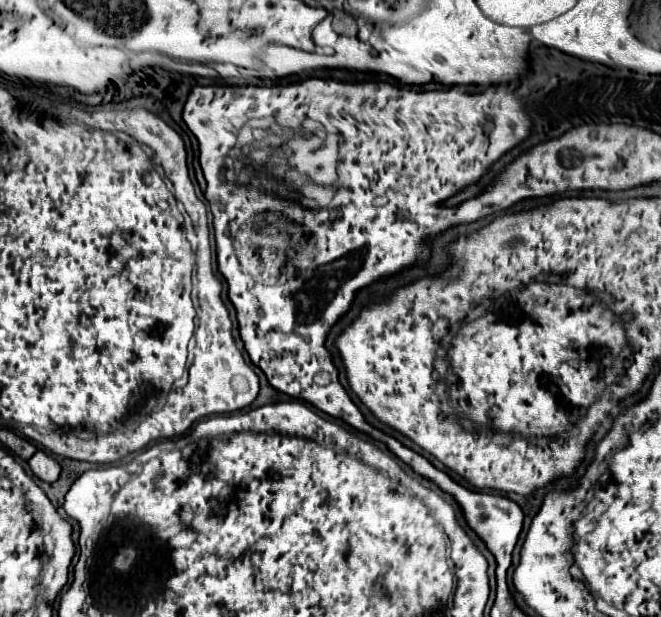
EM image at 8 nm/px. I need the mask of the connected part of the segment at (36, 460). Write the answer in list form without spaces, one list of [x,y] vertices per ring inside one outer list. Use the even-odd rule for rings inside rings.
[[[40,450],[28,460],[28,466],[30,466],[32,474],[44,482],[56,482],[60,476],[60,464],[52,456],[48,456]]]

